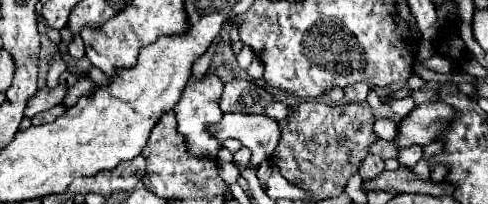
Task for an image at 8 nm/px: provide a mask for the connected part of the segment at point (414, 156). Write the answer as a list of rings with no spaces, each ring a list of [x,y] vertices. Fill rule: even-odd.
[[[413,145],[413,147],[401,148],[397,160],[400,165],[412,169],[412,167],[421,159],[421,155],[423,155],[423,147],[421,147],[421,145]]]

